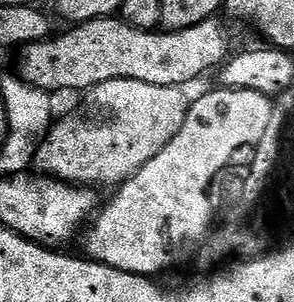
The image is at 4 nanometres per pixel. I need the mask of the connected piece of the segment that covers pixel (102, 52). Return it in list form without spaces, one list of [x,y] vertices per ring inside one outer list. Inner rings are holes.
[[[121,17],[97,18],[80,22],[69,27],[67,34],[55,33],[43,42],[33,42],[21,47],[18,70],[23,82],[47,92],[54,90],[80,90],[87,92],[98,84],[110,80],[136,80],[146,84],[189,87],[189,82],[197,80],[209,70],[217,71],[231,57],[230,34],[218,23],[217,17],[204,20],[192,28],[183,30],[137,30]]]

